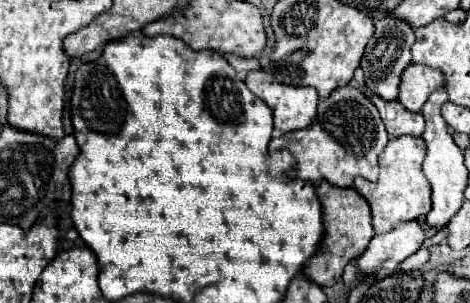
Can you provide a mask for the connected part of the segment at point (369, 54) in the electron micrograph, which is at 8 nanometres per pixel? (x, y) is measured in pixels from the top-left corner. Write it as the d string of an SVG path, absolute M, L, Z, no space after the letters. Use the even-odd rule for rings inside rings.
M385 17L385 19L377 21L375 35L369 39L363 61L361 61L361 69L365 71L367 87L373 93L377 93L379 97L383 97L387 101L397 99L399 79L401 79L405 67L411 63L411 45L413 43L415 43L415 31L413 31L413 27L407 27L407 23L403 23L403 19Z

